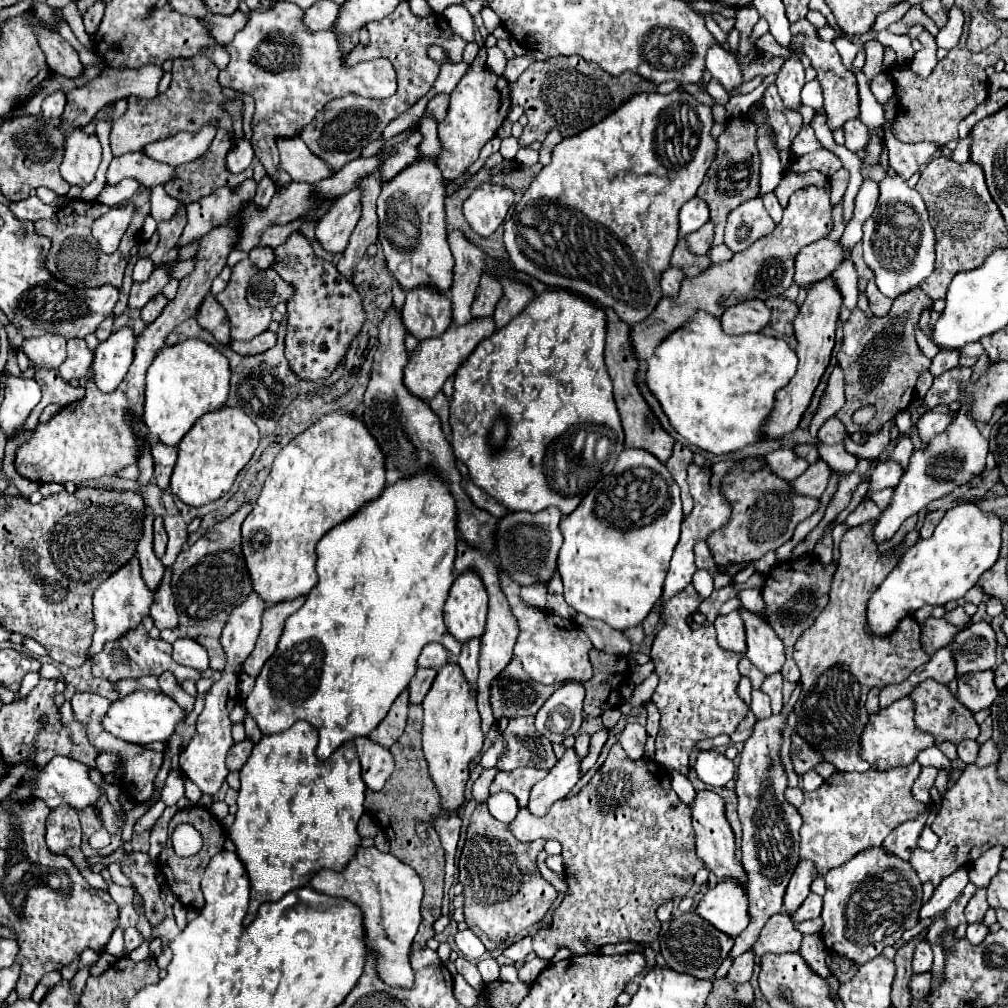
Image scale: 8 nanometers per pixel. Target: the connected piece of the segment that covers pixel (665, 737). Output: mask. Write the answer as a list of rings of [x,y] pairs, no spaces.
[[[693,585],[677,597],[663,601],[663,627],[651,647],[651,661],[659,675],[659,685],[651,699],[661,713],[661,729],[655,739],[655,761],[683,775],[689,771],[689,753],[695,751],[693,747],[699,739],[721,733],[731,735],[749,711],[749,705],[737,695],[737,683],[741,679],[737,663],[741,653],[719,647],[713,625],[701,625],[697,631],[691,631],[687,625],[692,610],[701,602]]]

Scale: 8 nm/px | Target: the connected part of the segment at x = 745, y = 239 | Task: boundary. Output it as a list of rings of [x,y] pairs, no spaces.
[[[759,197],[741,203],[737,209],[733,209],[727,217],[725,227],[725,245],[739,253],[747,249],[753,241],[769,235],[775,229],[773,219],[769,213],[765,213],[763,201]]]

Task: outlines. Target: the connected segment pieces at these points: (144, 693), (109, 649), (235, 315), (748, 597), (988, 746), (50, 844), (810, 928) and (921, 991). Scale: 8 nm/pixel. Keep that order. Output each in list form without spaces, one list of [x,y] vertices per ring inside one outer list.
[[[139,689],[139,691],[133,691],[131,695],[127,695],[123,699],[113,701],[109,711],[101,719],[101,725],[107,733],[111,733],[111,735],[115,735],[127,743],[147,745],[153,741],[165,743],[173,735],[175,725],[181,723],[183,719],[185,719],[183,709],[177,703],[173,703],[171,697],[165,697],[163,693],[155,693],[149,689]]]
[[[139,625],[135,629],[129,629],[129,633],[125,633],[121,639],[117,639],[113,643],[105,643],[103,651],[91,657],[91,673],[93,673],[93,677],[103,677],[107,681],[119,681],[119,679],[139,679],[145,675],[159,677],[161,673],[171,671],[177,677],[177,681],[183,681],[183,679],[197,681],[199,671],[177,665],[171,657],[171,651],[173,649],[169,643],[165,643],[161,639],[151,639],[149,633],[145,631],[145,627]]]
[[[249,259],[239,261],[231,269],[231,279],[227,287],[217,295],[217,301],[225,309],[231,323],[231,339],[237,339],[237,341],[249,341],[257,337],[271,323],[273,309],[269,307],[255,309],[255,307],[249,307],[249,303],[245,301],[245,293],[253,273],[257,273],[257,269],[253,269]]]
[[[745,589],[745,591],[739,591],[737,593],[741,605],[749,611],[765,611],[765,605],[763,605],[763,599],[761,599],[761,593],[757,589]]]
[[[987,741],[985,745],[981,745],[979,755],[975,759],[975,765],[977,767],[987,767],[987,765],[993,765],[997,761],[999,761],[999,755],[997,755],[997,747],[993,747],[993,741]]]
[[[65,807],[51,811],[47,817],[45,843],[51,853],[61,853],[67,847],[79,847],[81,845],[79,815]]]
[[[813,919],[813,921],[805,921],[805,923],[795,923],[795,929],[803,935],[809,933],[819,933],[821,931],[821,919]]]
[[[919,973],[919,975],[913,975],[911,979],[911,995],[915,999],[923,999],[927,997],[931,991],[931,973]]]

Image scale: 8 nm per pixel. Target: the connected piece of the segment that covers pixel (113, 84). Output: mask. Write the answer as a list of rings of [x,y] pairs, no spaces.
[[[143,65],[141,69],[109,69],[107,73],[95,77],[93,81],[85,83],[83,87],[77,87],[67,93],[67,105],[63,113],[63,123],[59,125],[65,133],[71,133],[77,127],[87,125],[103,105],[115,103],[117,99],[135,95],[135,97],[155,97],[155,89],[159,85],[159,79],[163,77],[163,69],[157,65]]]

